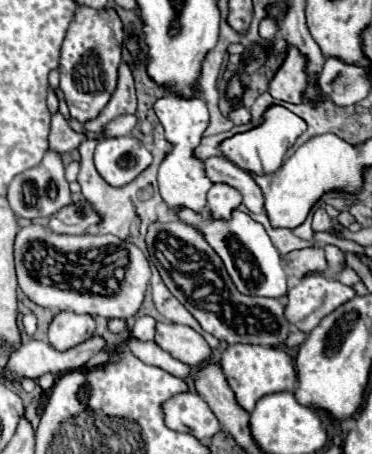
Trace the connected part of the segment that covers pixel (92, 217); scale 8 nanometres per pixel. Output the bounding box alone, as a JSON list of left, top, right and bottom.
[48,202,100,234]

